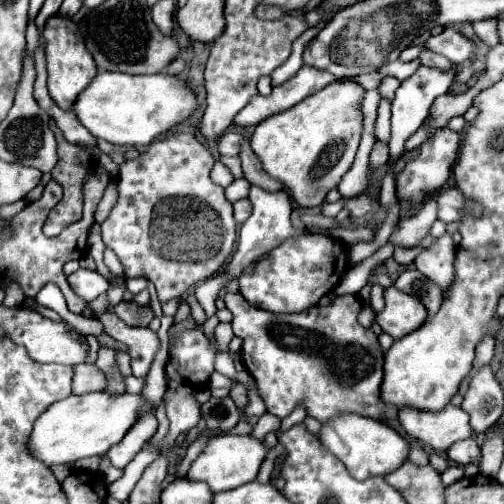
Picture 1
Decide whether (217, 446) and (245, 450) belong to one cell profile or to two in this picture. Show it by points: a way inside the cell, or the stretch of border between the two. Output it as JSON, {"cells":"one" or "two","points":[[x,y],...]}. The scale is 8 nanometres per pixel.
{"cells":"one","points":[[241,453]]}

